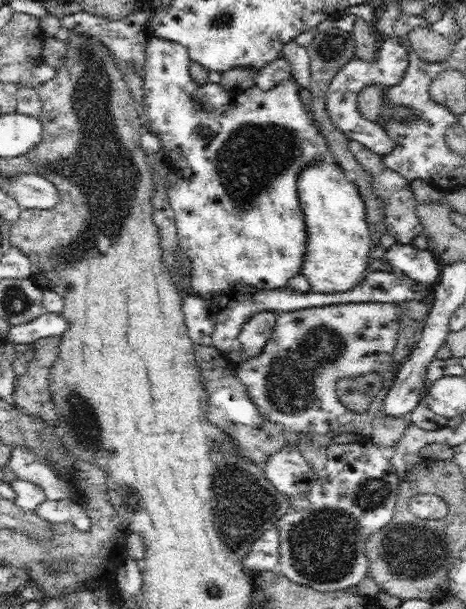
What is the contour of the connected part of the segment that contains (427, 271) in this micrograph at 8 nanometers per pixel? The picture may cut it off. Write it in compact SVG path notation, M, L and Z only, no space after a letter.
M396 242L384 254L384 258L392 267L394 271L399 271L418 283L429 283L435 285L440 279L442 263L435 257L430 249L421 250L416 248L413 243L401 244Z

